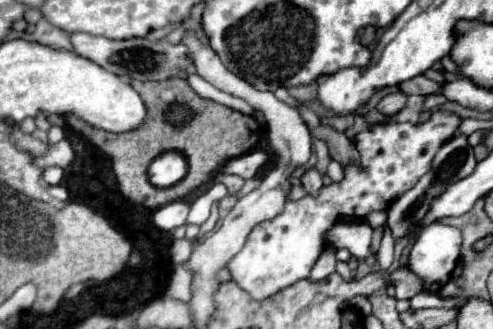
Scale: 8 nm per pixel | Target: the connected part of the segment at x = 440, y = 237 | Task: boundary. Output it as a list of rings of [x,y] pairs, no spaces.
[[[431,223],[419,233],[407,267],[425,283],[425,291],[439,291],[451,279],[459,257],[461,231],[443,223]]]

